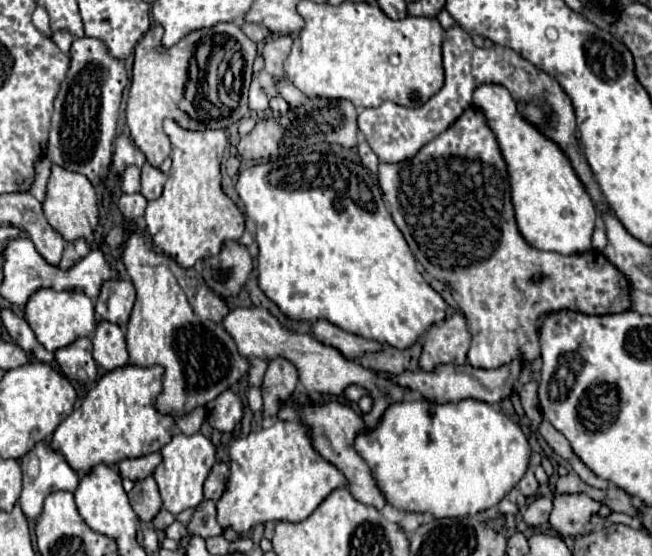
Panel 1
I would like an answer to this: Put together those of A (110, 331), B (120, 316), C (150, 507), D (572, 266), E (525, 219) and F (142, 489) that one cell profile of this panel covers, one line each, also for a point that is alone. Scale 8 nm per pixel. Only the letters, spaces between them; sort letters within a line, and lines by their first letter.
A
B
C F
D
E

